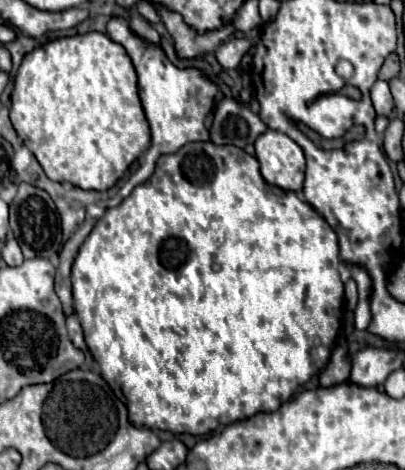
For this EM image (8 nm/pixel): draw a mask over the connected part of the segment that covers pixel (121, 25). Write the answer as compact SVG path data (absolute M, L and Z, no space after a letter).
M112 17L108 23L108 35L112 41L124 45L126 53L130 55L136 75L138 75L138 93L140 93L140 101L146 113L146 119L150 123L150 131L152 131L152 145L150 149L142 155L142 165L138 167L138 171L129 177L118 192L118 205L132 192L132 189L146 181L160 155L164 153L174 153L174 149L180 149L182 145L190 143L190 141L208 141L210 133L204 125L206 115L212 111L214 107L214 97L218 93L218 85L212 83L200 69L196 67L186 67L180 69L176 65L172 65L172 61L168 59L168 55L154 43L148 43L146 39L138 37L130 27L128 21L124 17Z

